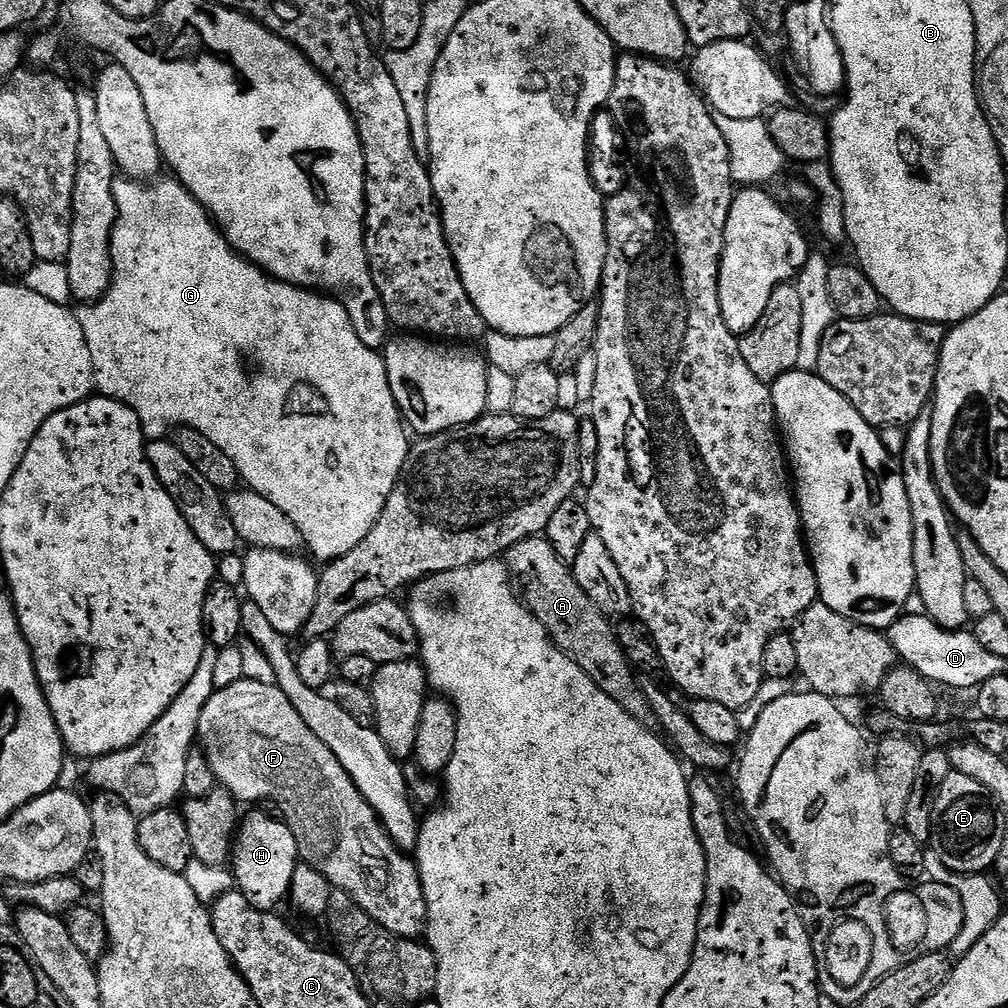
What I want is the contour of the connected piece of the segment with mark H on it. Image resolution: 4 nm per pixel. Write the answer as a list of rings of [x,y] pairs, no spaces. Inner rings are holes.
[[[252,812],[245,820],[243,817],[234,837],[230,857],[230,869],[236,879],[235,887],[244,895],[248,905],[263,912],[276,912],[279,904],[289,899],[294,870],[300,860],[294,834],[283,819],[273,816]]]

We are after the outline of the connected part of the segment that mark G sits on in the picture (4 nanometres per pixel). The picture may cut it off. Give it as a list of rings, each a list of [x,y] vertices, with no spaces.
[[[118,178],[114,182],[116,225],[112,231],[112,284],[109,285],[106,294],[101,300],[97,300],[95,303],[85,303],[83,306],[75,309],[78,322],[82,326],[82,334],[86,334],[86,346],[90,346],[92,383],[95,391],[99,395],[108,396],[112,400],[117,400],[126,406],[130,406],[130,410],[134,410],[134,414],[138,414],[138,422],[142,426],[145,437],[149,441],[165,439],[169,435],[168,424],[172,424],[171,426],[193,428],[202,434],[206,434],[206,438],[210,438],[210,442],[214,442],[214,446],[218,446],[218,450],[222,450],[226,454],[226,458],[230,458],[230,462],[234,462],[234,466],[240,472],[241,481],[251,491],[262,494],[262,498],[274,502],[274,506],[278,506],[278,510],[282,510],[282,514],[286,514],[286,518],[290,518],[290,522],[301,532],[303,547],[305,549],[308,550],[309,548],[320,559],[320,562],[331,562],[342,558],[346,554],[350,554],[350,550],[354,550],[354,546],[358,542],[362,542],[366,538],[366,534],[370,534],[370,530],[376,525],[376,519],[382,514],[382,510],[388,501],[388,495],[394,490],[394,486],[400,477],[402,466],[408,457],[410,447],[410,439],[408,440],[409,433],[406,431],[406,425],[400,415],[400,407],[394,402],[394,394],[390,390],[390,382],[386,374],[383,355],[377,349],[366,346],[366,342],[362,342],[362,338],[358,338],[358,334],[354,330],[354,322],[350,322],[350,314],[344,309],[343,304],[339,300],[315,290],[299,288],[293,284],[275,280],[267,272],[262,271],[257,264],[252,264],[245,256],[240,255],[240,253],[230,247],[224,233],[212,223],[212,217],[209,216],[208,211],[183,188],[179,180],[175,178],[164,179],[156,178],[151,182],[145,182],[135,178]]]

